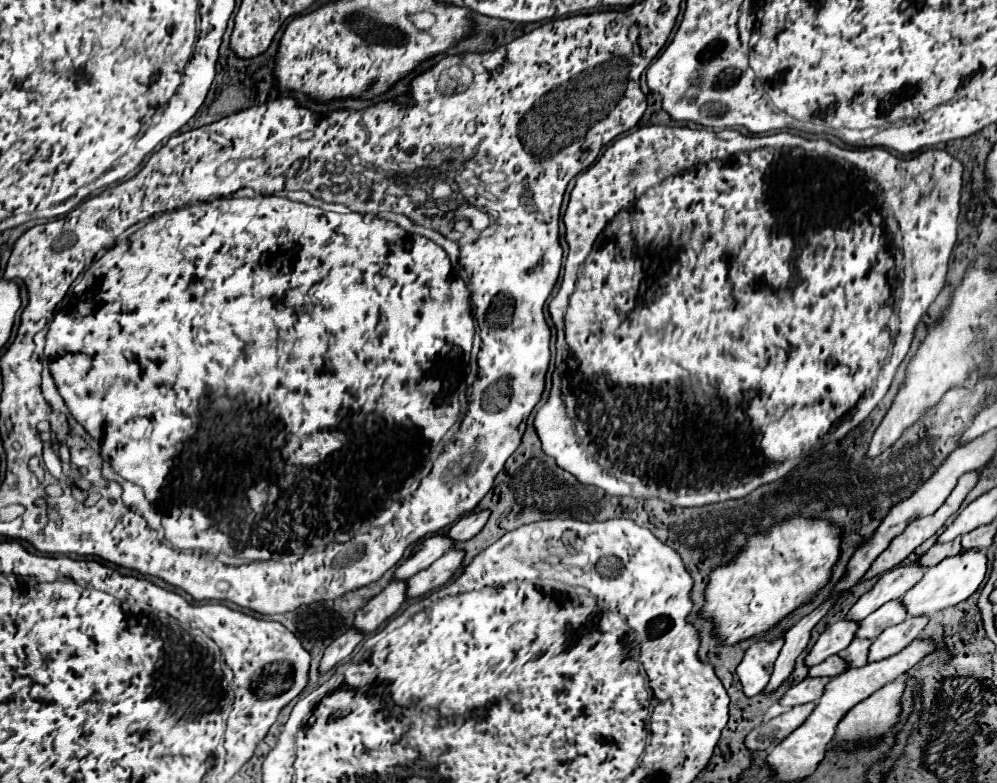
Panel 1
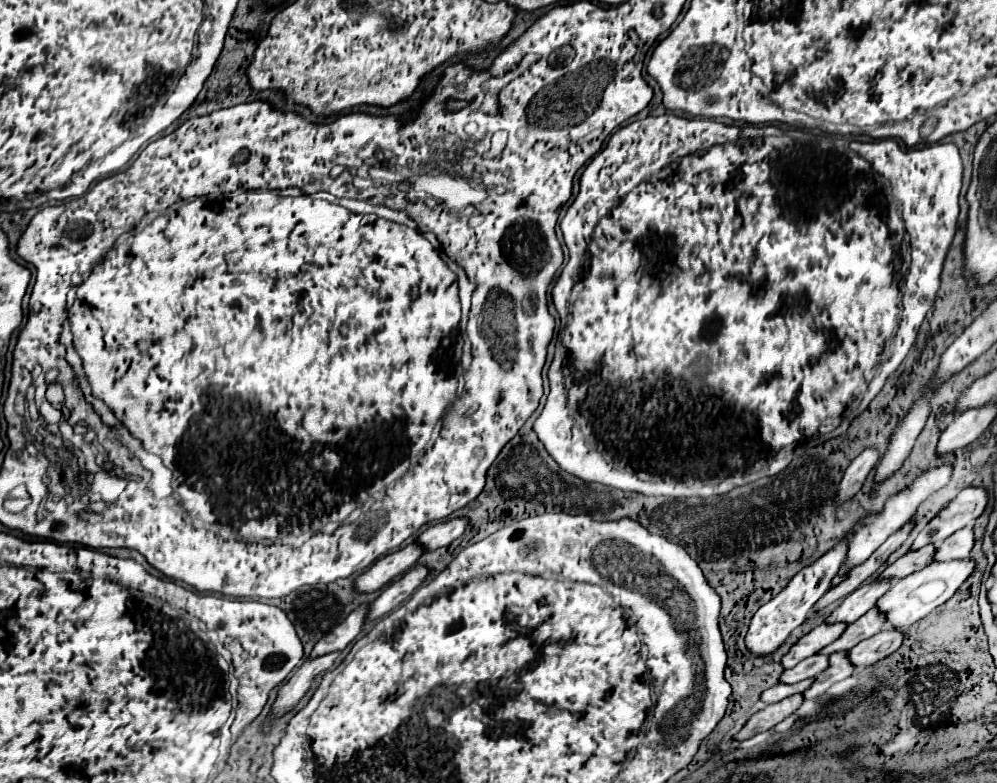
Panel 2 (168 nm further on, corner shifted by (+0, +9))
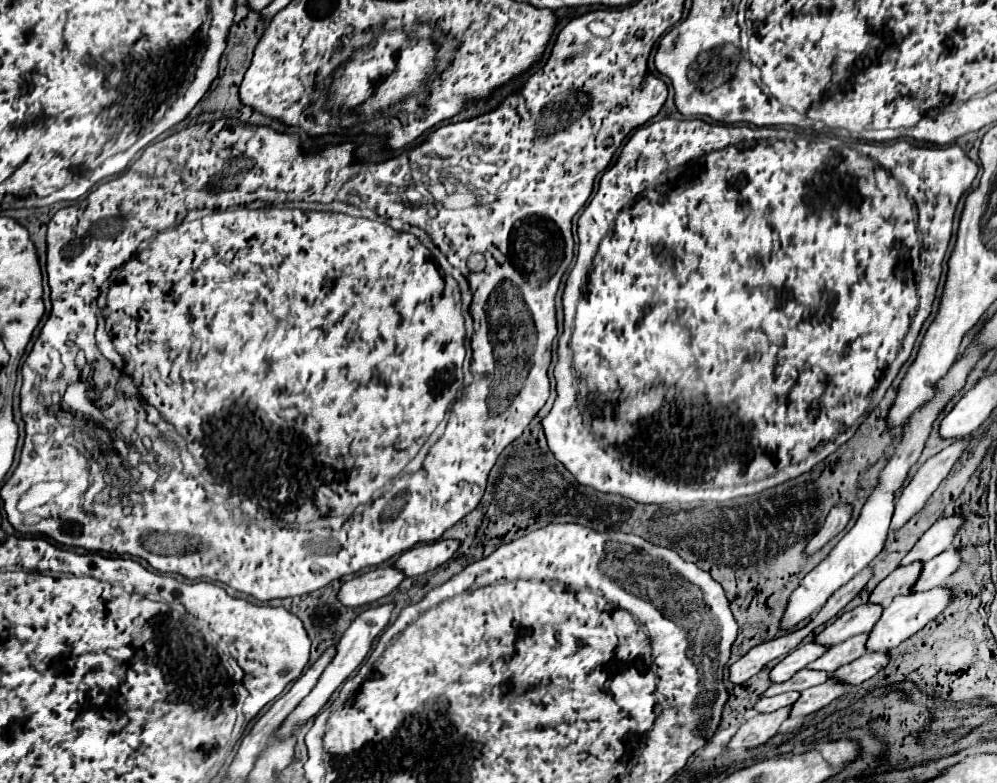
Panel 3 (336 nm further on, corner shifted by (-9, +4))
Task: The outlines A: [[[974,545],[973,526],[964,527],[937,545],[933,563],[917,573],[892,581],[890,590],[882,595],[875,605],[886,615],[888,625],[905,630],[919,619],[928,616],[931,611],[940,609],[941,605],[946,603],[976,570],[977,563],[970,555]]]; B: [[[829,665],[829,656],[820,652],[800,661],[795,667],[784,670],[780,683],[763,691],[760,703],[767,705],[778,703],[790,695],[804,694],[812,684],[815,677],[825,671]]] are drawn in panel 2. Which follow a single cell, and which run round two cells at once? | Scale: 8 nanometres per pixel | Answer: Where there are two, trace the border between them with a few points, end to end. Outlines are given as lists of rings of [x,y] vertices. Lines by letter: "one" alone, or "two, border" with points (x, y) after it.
A: two, border (970, 558), (952, 559), (935, 561)
B: two, border (814, 678), (803, 678), (793, 683), (780, 682)

